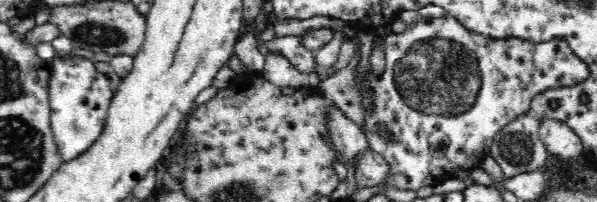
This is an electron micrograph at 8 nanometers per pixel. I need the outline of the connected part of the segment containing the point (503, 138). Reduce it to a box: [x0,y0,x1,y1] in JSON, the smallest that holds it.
[489,114,550,179]

